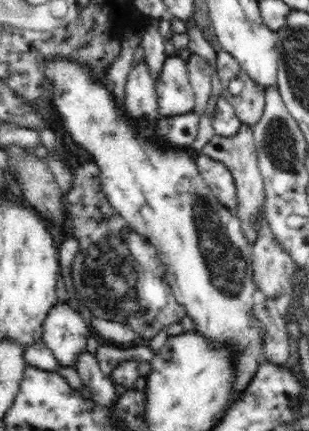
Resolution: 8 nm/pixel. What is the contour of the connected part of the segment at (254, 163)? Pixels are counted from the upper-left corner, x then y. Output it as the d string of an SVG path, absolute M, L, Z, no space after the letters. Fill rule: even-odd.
M241 123L237 135L231 135L231 137L215 135L204 146L201 152L213 161L222 163L233 176L237 192L237 212L235 216L242 224L247 242L251 245L258 239L258 229L256 229L258 227L257 215L259 215L259 211L264 209L264 183L260 169L258 168L258 153L254 141L252 127Z

